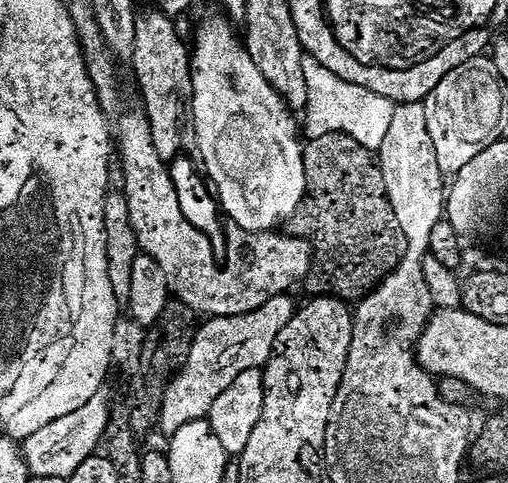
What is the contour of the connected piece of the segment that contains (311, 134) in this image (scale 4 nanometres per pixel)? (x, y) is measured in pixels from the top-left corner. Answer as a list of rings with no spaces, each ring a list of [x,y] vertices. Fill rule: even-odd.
[[[304,54],[302,63],[308,95],[308,103],[305,110],[305,116],[307,116],[305,119],[305,131],[308,140],[323,137],[329,127],[338,125],[359,127],[359,133],[357,133],[359,139],[369,145],[379,144],[381,140],[385,139],[396,109],[394,102],[359,86],[355,89],[355,97],[353,97],[349,82],[345,85],[327,85],[327,83],[323,83],[325,79],[333,79],[333,73],[327,67],[321,65],[315,57]],[[329,87],[335,87],[335,89],[327,91]]]

